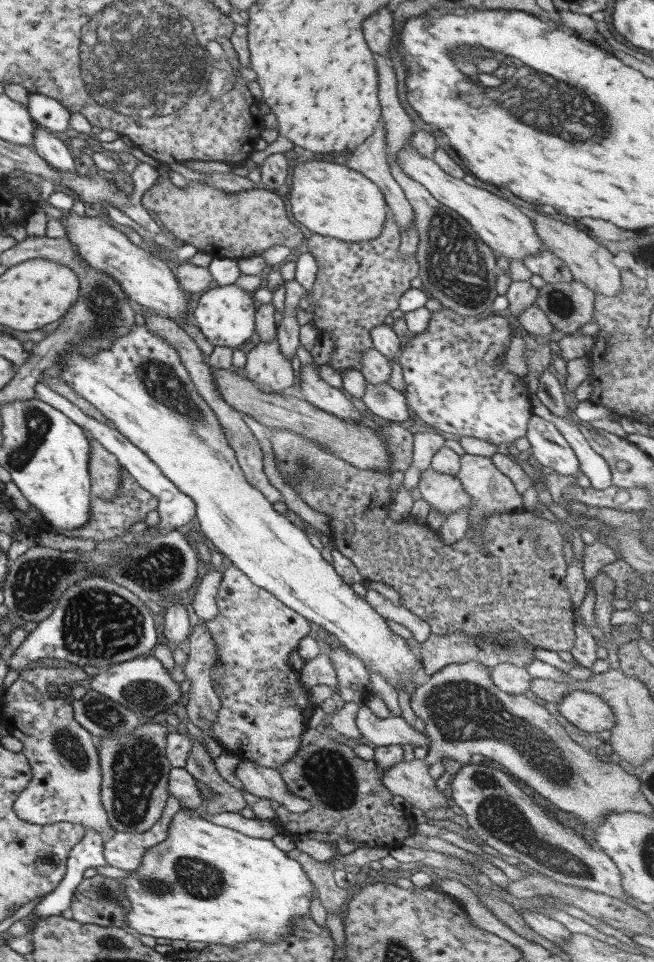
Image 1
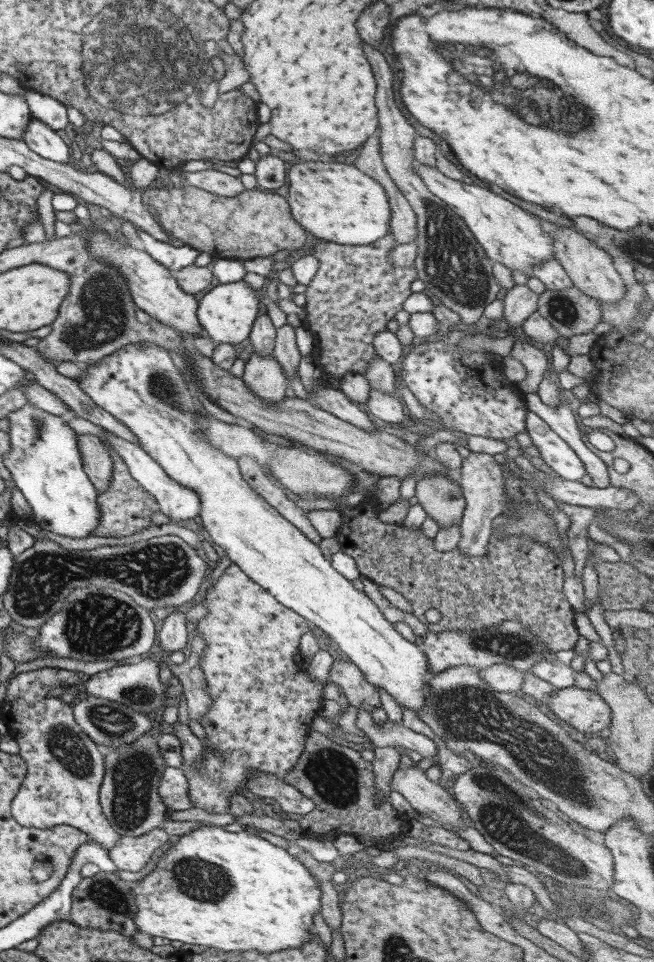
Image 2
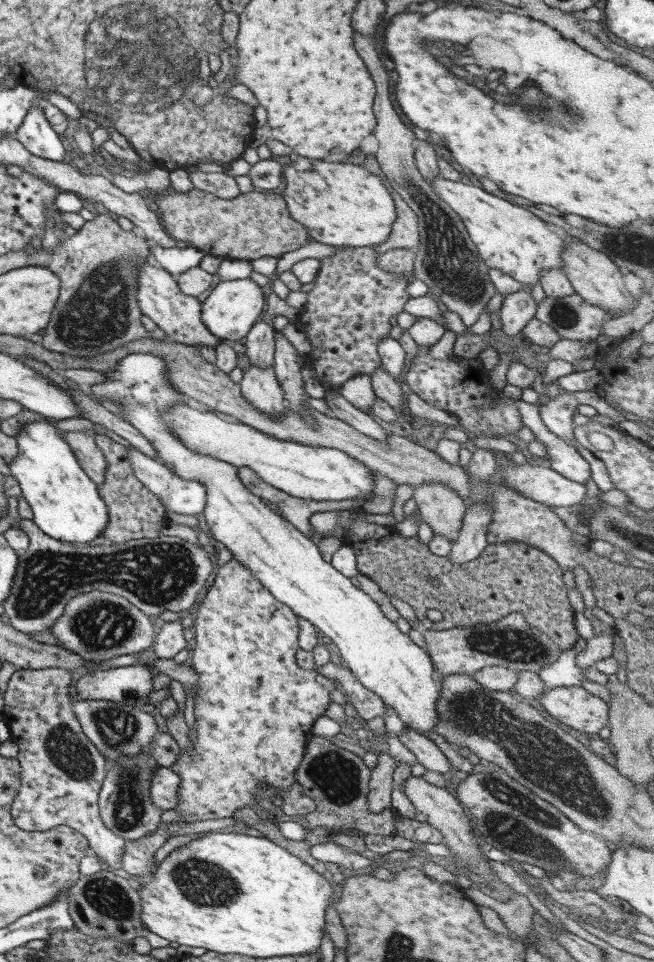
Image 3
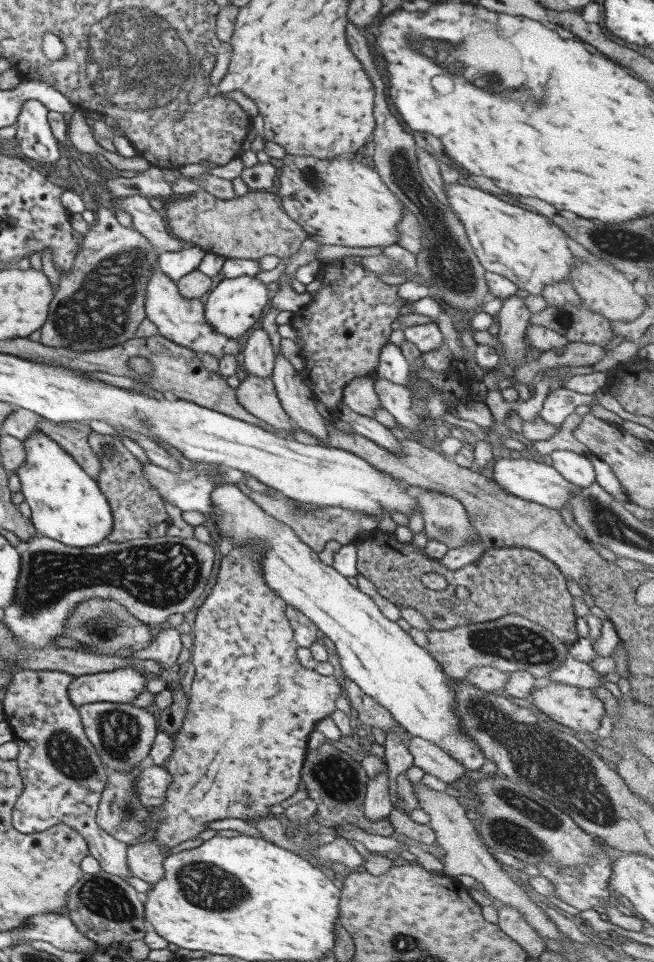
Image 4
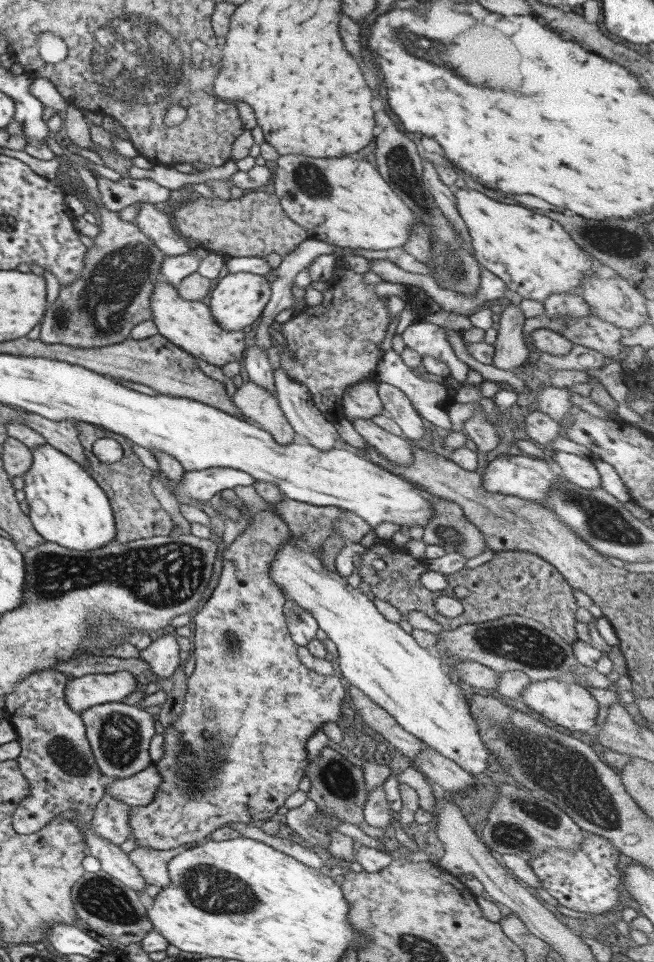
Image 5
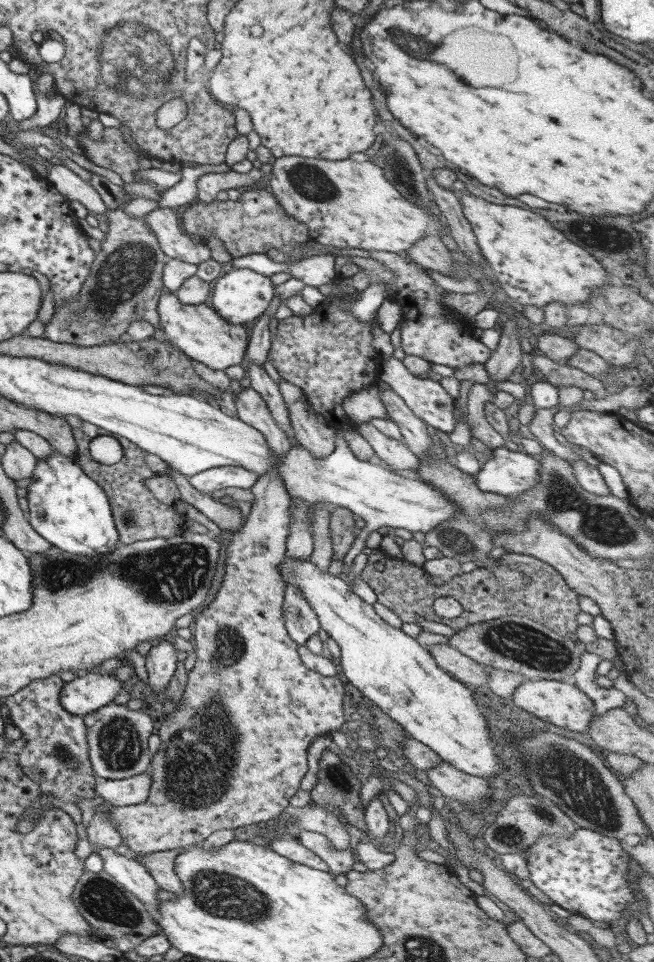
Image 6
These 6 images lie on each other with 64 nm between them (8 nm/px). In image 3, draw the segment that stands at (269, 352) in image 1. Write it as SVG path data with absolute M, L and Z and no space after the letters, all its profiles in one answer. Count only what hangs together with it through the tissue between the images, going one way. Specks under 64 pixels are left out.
M250 365L248 370L243 372L241 383L239 384L241 393L266 417L277 419L287 408L287 400L284 398L283 388L279 383L273 366L260 368Z

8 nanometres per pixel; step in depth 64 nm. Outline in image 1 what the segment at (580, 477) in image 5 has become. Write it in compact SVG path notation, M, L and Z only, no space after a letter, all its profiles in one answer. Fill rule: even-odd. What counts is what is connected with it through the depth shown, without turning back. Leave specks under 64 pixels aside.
M532 415L530 417L527 430L528 438L532 442L530 451L532 457L537 461L538 466L546 466L556 471L558 475L572 476L573 478L579 478L580 462L575 456L573 448L566 442L566 454L562 454L562 442L564 438L560 436L560 444L543 441L542 434L546 431L544 420L542 417ZM562 455L566 455L566 460L559 460Z

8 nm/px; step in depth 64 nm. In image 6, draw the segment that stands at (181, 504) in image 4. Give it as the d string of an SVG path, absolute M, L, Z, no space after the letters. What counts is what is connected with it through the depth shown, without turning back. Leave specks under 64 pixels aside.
M217 467L194 474L188 480L198 493L210 496L221 489L251 489L259 477L241 467Z

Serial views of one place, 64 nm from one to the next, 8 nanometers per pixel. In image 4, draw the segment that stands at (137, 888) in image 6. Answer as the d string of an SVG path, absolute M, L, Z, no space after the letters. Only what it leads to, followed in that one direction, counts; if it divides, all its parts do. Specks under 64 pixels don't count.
M18 669L7 684L5 698L2 700L3 711L8 726L14 733L14 742L19 746L17 763L24 785L18 800L12 808L12 826L24 834L38 833L48 830L57 824L66 824L77 830L85 839L89 854L100 863L102 870L122 877L132 877L127 863L127 843L117 841L103 828L97 825L97 808L101 792L109 775L105 764L97 755L94 745L86 737L83 722L78 709L69 699L68 687L74 679L71 675L59 670L28 670Z

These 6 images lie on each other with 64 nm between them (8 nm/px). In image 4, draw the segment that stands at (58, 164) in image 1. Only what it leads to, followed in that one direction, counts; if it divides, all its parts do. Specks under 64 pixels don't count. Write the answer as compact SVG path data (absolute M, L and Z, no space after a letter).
M19 100L24 102L16 121L17 133L14 139L19 142L21 152L40 163L56 164L62 160L57 137L49 126L49 111L39 100Z

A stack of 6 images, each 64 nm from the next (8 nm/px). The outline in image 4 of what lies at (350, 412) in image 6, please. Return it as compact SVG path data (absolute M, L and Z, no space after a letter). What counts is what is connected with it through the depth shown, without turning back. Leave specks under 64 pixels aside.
M356 377L346 386L343 386L342 403L346 403L354 412L372 417L376 409L381 406L376 394L375 377Z

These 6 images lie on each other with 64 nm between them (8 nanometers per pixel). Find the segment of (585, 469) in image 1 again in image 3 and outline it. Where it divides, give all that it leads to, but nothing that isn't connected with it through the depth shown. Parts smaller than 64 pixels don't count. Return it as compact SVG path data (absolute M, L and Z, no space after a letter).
M527 387L522 389L521 400L526 403L534 403L534 405L538 405L538 412L542 422L548 427L550 432L554 432L559 438L563 441L569 440L575 444L575 448L578 453L588 462L590 465L590 473L592 473L592 481L598 486L600 491L608 492L608 490L616 490L614 487L614 483L612 483L612 479L610 479L610 474L604 465L602 460L598 459L592 451L588 449L584 449L583 446L575 439L574 429L575 425L572 423L572 416L574 416L574 412L577 412L577 406L581 404L587 404L593 406L599 414L607 415L612 418L614 421L625 421L627 420L620 412L616 411L603 399L596 391L582 391L582 392L570 392L570 391L561 391L556 397L551 398L550 401L546 404L542 404L540 402L539 395L533 388Z

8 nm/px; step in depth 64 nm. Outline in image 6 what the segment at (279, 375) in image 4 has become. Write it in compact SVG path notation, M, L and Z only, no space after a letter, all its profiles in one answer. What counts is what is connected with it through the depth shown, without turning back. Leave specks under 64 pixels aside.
M280 379L279 391L286 403L297 442L310 450L316 459L330 456L335 447L336 429L329 427L325 418L310 406L299 386Z

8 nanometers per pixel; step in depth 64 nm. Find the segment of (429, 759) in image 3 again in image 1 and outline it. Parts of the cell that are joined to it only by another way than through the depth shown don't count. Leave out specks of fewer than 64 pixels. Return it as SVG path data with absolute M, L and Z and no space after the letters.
M366 704L356 713L356 724L361 738L378 746L405 746L427 747L429 750L430 739L425 733L413 729L403 717L378 718Z

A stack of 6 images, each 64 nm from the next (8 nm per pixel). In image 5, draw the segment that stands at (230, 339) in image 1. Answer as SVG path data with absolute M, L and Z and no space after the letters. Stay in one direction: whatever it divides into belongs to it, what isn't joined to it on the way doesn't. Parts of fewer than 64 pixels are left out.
M249 272L229 273L222 279L216 280L214 290L210 292L208 306L213 314L212 318L224 330L242 330L261 320L260 317L263 315L270 297L271 283L266 279L266 276Z

